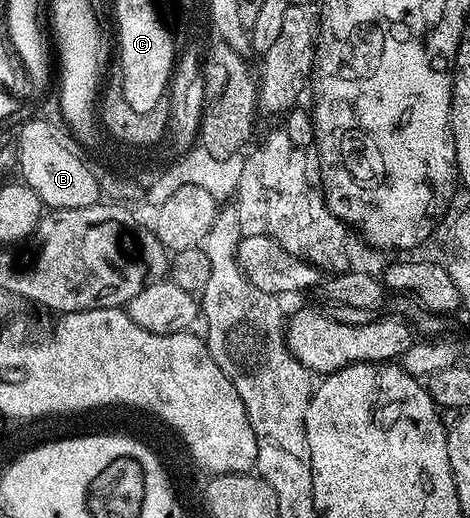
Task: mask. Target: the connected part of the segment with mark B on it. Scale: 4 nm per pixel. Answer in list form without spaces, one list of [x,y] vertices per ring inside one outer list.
[[[26,120],[22,129],[17,129],[18,163],[17,171],[22,171],[21,179],[29,186],[47,209],[67,208],[80,210],[84,206],[99,203],[95,169],[85,164],[60,137],[46,120]]]

